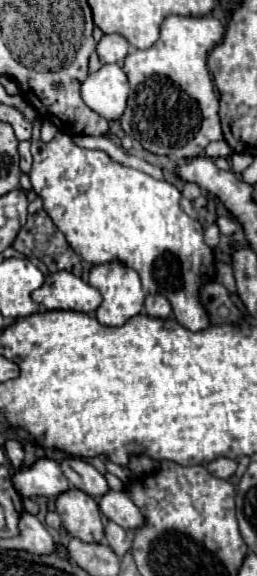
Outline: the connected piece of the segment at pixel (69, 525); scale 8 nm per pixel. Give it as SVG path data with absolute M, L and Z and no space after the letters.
M70 489L58 495L56 511L72 537L84 543L102 543L104 525L96 499L82 493L80 489Z

